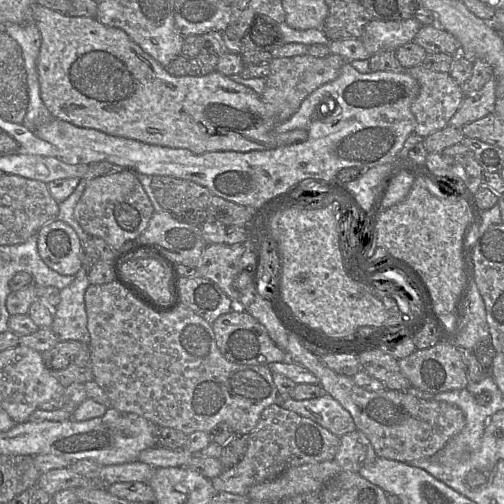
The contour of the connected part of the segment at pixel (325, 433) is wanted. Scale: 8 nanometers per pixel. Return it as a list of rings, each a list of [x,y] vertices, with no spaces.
[[[272,404],[262,411],[256,427],[248,434],[248,446],[243,459],[235,466],[224,469],[220,475],[211,479],[211,483],[218,493],[228,492],[238,495],[247,495],[252,486],[273,480],[289,468],[333,460],[339,446],[339,436],[336,436],[309,418],[284,409],[277,404]]]

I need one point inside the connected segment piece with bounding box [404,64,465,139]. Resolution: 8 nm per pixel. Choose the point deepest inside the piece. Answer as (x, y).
(440, 96)

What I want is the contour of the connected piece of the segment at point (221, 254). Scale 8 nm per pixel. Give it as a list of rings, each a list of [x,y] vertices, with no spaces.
[[[237,243],[237,244],[208,244],[199,260],[199,263],[196,267],[196,271],[198,272],[198,276],[208,278],[215,282],[221,290],[231,299],[231,300],[240,300],[239,291],[236,287],[236,281],[235,281],[235,288],[231,287],[231,279],[232,276],[235,277],[235,279],[238,276],[239,273],[239,263],[241,260],[241,257],[243,253],[245,252],[245,243]]]

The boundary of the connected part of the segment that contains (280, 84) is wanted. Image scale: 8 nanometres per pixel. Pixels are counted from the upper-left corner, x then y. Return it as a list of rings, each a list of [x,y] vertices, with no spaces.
[[[305,54],[272,59],[269,63],[270,74],[266,78],[265,89],[260,98],[270,112],[273,122],[282,123],[290,118],[308,95],[320,86],[335,80],[345,63],[349,62],[337,54],[330,54],[324,58]]]

